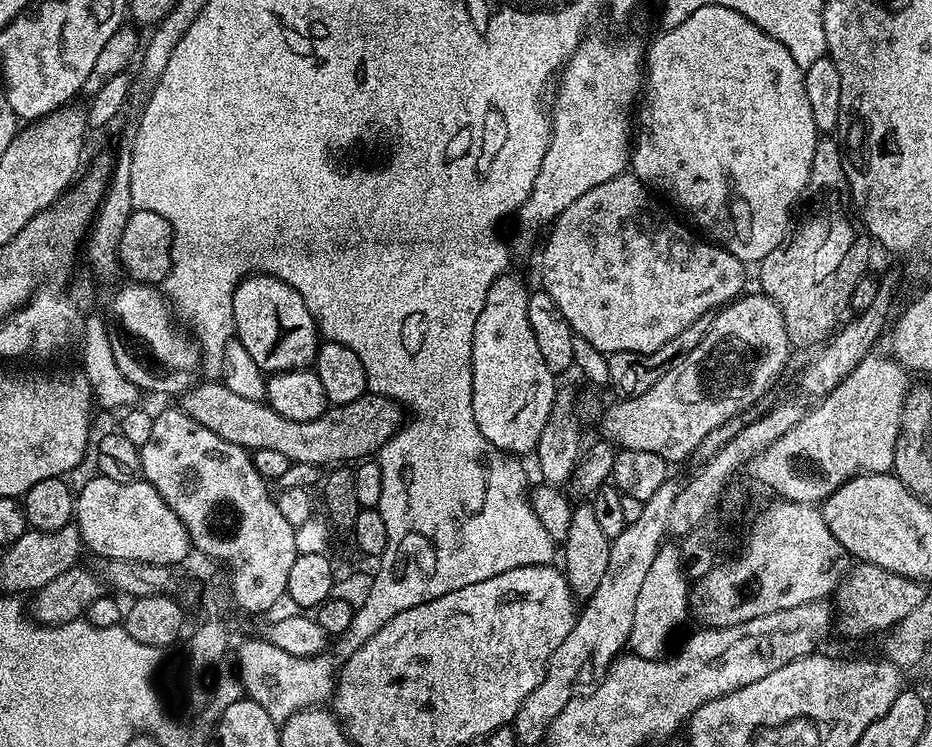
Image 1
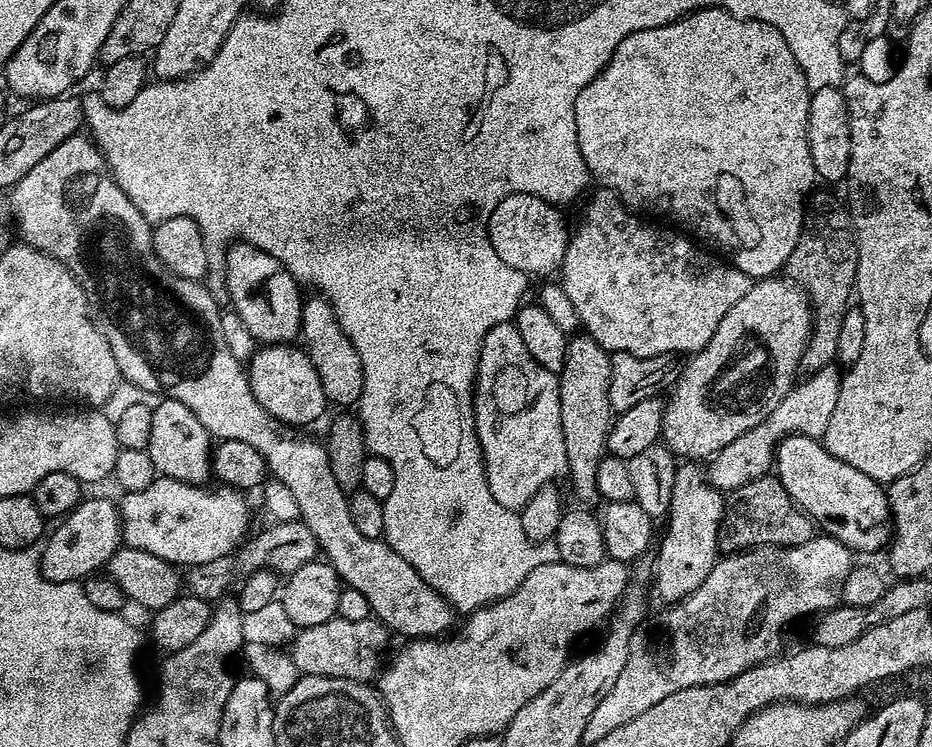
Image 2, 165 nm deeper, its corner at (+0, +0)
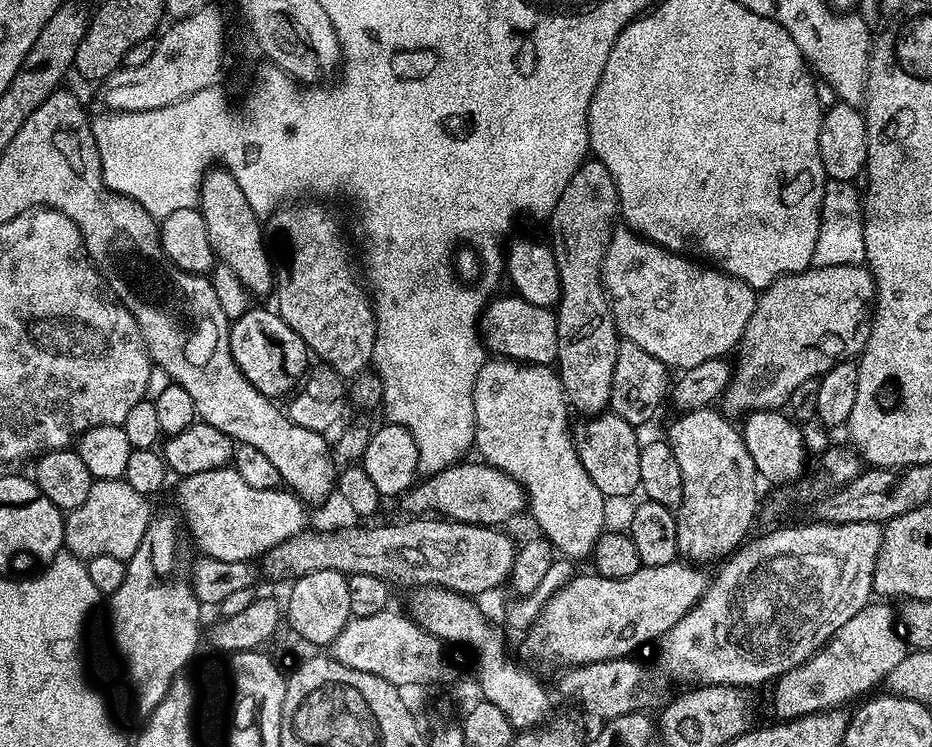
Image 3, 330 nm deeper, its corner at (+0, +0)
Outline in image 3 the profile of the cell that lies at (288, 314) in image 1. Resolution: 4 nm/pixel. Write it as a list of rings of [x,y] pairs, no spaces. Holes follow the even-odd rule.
[[[223,166],[209,167],[200,187],[198,207],[202,222],[206,222],[206,234],[210,234],[210,246],[217,261],[234,270],[249,297],[271,297],[276,274],[274,263],[268,257],[268,248],[264,245],[264,232],[260,229],[262,220],[254,210],[250,210],[250,202],[246,202],[246,194],[242,194],[242,186],[238,186],[234,174]]]

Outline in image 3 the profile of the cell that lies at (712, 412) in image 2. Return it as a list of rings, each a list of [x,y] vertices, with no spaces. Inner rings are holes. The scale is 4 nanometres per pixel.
[[[824,262],[819,266],[795,272],[793,276],[784,276],[759,293],[754,314],[750,314],[750,322],[738,345],[740,361],[735,361],[732,380],[722,397],[724,416],[743,418],[749,412],[783,409],[789,403],[791,394],[802,383],[823,376],[836,364],[855,361],[864,351],[872,333],[876,279],[867,267],[859,263]]]

